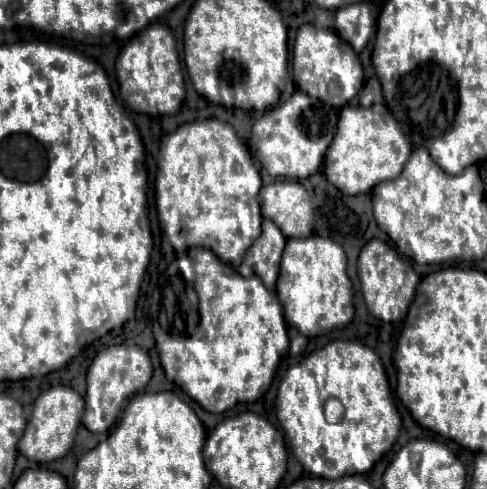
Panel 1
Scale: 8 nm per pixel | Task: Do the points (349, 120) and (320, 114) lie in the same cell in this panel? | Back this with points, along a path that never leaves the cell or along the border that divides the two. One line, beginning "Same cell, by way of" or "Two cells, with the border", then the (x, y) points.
Two cells, with the border (322, 172), (325, 155), (327, 154), (328, 148), (331, 146), (332, 140), (335, 138), (336, 135), (337, 123), (339, 120), (339, 109)

